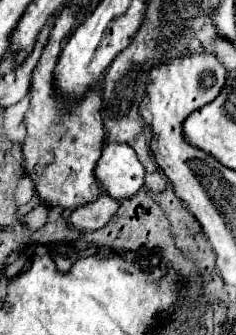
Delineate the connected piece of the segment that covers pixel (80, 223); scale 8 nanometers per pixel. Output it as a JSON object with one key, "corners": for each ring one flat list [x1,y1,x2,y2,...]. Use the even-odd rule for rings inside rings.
{"corners":[[101,192,101,194,97,196,97,200,75,208,75,210,71,212,71,216,69,216,69,222,71,222,77,230,85,230,85,232,103,228,103,226,109,222,111,214,117,212,119,204,121,204,119,200,111,198,107,192]]}

